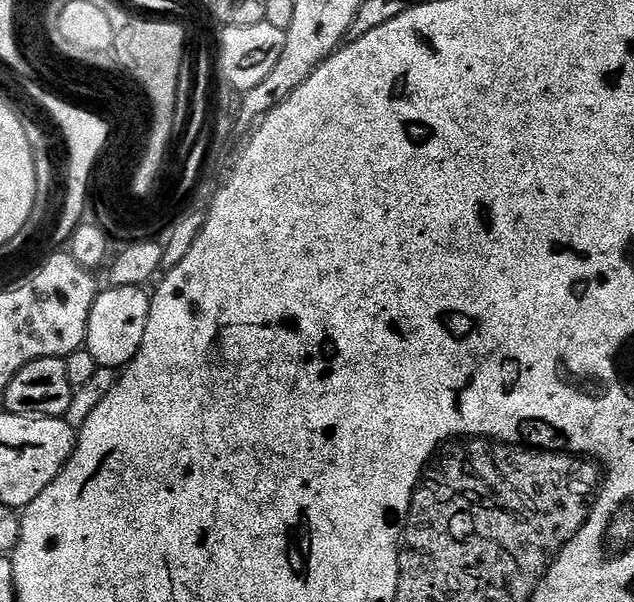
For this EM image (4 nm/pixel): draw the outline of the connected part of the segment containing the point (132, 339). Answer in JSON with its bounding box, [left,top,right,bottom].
[86,286,152,370]

